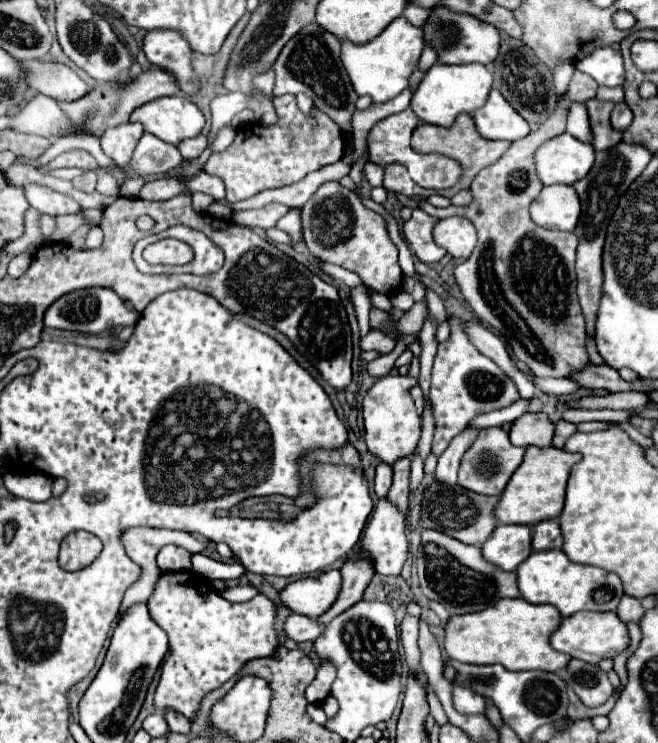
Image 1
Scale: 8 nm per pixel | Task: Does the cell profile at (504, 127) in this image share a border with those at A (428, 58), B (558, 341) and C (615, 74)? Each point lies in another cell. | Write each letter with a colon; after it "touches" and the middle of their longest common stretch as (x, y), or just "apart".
A: apart
B: touches (520, 138)
C: apart

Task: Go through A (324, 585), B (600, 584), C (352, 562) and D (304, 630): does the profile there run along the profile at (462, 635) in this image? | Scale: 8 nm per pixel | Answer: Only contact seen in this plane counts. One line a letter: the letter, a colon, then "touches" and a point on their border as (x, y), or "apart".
A: apart
B: touches (542, 603)
C: apart
D: apart

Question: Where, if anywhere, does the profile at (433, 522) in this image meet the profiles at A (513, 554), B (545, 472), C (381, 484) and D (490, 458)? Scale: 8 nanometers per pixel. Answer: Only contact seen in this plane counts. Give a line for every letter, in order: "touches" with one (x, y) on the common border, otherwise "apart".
A: touches (490, 535)
B: touches (494, 509)
C: apart
D: touches (476, 492)

